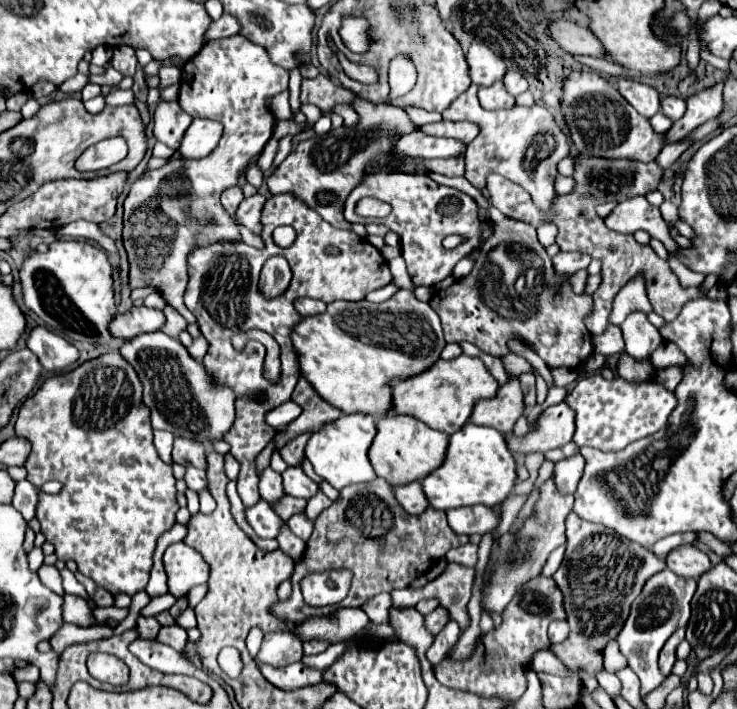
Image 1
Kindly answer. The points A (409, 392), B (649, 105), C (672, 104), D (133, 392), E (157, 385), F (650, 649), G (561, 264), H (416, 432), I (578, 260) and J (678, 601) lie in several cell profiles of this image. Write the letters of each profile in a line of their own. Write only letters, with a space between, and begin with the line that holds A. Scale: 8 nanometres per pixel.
A
B
C
D
E
F J
G I
H

